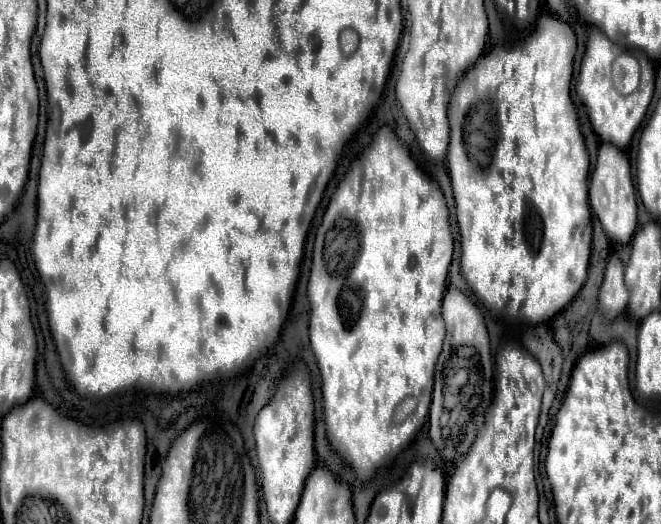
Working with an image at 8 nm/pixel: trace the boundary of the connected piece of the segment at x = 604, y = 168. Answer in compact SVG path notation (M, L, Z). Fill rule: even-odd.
M603 143L599 147L595 171L591 175L591 185L589 185L589 203L593 213L601 221L603 231L611 241L611 245L625 247L637 229L637 199L635 199L629 159L625 157L623 151L619 151L609 143Z

